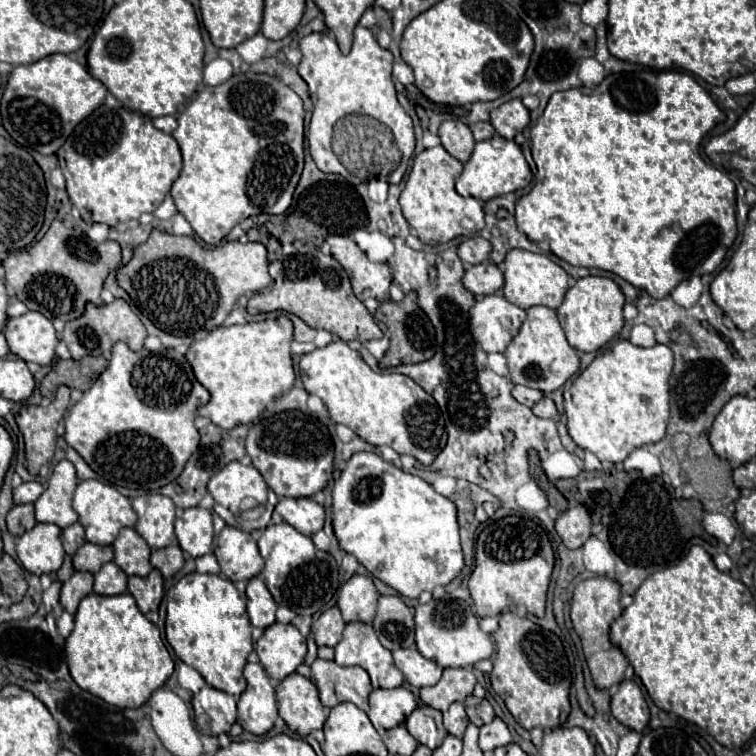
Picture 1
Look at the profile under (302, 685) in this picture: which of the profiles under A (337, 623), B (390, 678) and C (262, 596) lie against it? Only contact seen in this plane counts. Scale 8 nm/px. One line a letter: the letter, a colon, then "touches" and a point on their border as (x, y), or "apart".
A: apart
B: apart
C: apart

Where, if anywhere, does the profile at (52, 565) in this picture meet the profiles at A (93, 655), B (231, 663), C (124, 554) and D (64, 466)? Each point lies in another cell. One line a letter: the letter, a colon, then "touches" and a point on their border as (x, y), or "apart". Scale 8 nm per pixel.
A: apart
B: apart
C: apart
D: touches (51, 523)

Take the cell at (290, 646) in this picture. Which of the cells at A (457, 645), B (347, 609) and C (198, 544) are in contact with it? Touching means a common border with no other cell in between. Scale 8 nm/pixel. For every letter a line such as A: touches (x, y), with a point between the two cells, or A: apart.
A: apart
B: apart
C: apart

